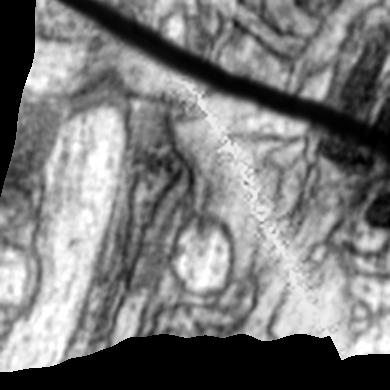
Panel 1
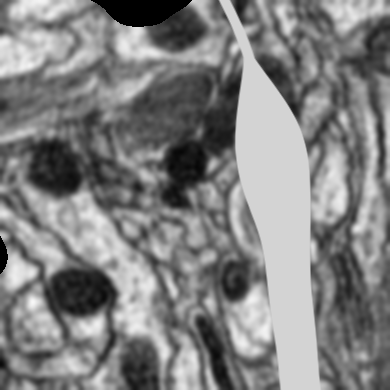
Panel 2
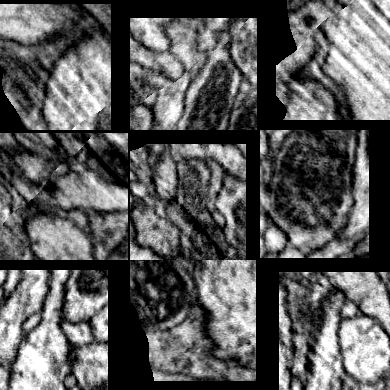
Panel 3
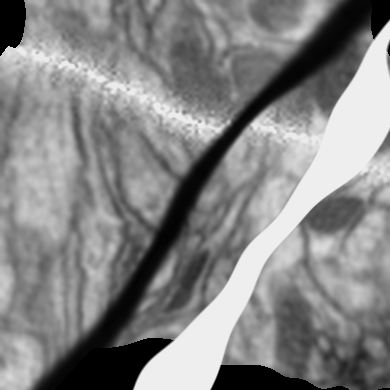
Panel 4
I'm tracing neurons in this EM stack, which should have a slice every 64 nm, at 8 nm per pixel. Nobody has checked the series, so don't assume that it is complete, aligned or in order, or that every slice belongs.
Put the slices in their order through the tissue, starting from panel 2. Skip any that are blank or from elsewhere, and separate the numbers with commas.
2, 4, 3, 1

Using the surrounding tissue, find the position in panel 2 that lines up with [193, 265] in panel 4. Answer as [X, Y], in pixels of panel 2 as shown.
[210, 331]

